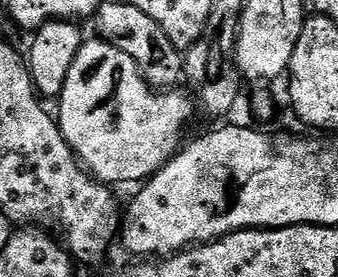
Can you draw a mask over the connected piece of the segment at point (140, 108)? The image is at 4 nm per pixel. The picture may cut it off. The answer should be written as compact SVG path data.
M98 38L88 39L81 46L73 66L69 66L69 78L65 78L63 93L57 97L57 119L65 142L75 151L79 163L102 184L131 184L134 180L147 182L160 172L175 156L184 143L183 131L191 120L193 104L190 97L180 90L156 90L145 82L139 73L137 62L129 54L121 54L111 44Z

